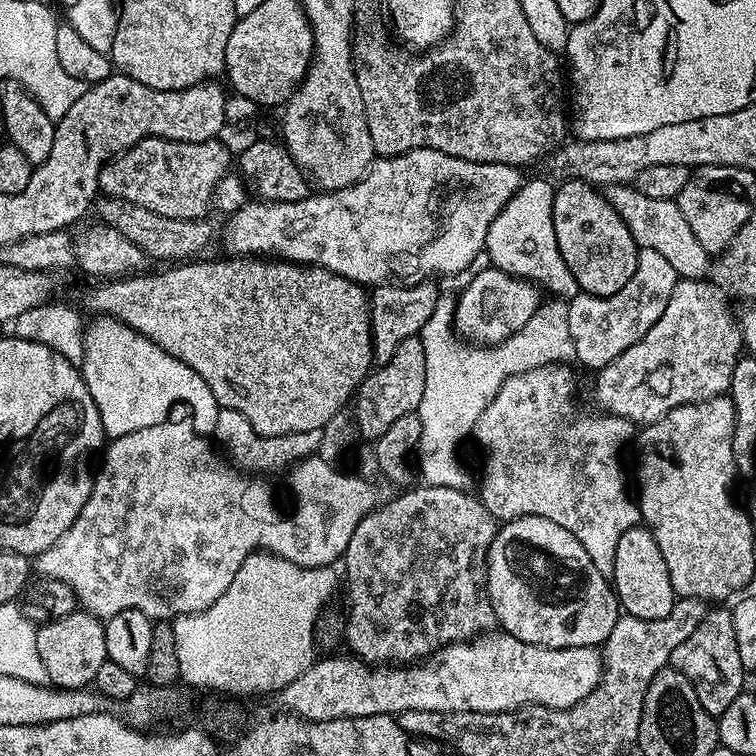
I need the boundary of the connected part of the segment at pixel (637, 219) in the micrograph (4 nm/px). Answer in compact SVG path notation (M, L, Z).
M631 183L609 184L602 193L610 206L625 220L639 249L658 250L658 254L662 254L662 258L674 266L677 277L685 280L703 280L709 275L710 253L702 246L702 242L698 242L698 238L694 238L694 230L690 230L675 199L650 198Z

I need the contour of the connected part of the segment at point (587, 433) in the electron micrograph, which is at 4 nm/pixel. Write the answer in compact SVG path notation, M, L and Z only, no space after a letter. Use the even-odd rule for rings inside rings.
M552 363L548 365L542 365L540 368L526 370L524 373L514 374L509 376L505 383L502 385L501 389L498 390L498 394L490 402L488 409L482 413L481 417L478 418L477 424L474 431L474 439L484 447L484 477L479 477L478 480L478 495L482 503L486 506L486 510L490 510L490 514L496 517L497 521L507 522L510 520L516 520L520 516L537 516L538 518L550 518L550 522L558 522L558 526L562 526L566 530L570 530L574 534L574 538L578 538L578 542L582 542L582 546L586 550L586 554L590 554L590 562L594 562L594 566L598 566L598 570L605 574L610 574L614 570L614 550L618 550L618 538L622 534L626 534L626 530L637 527L641 523L642 517L640 514L640 505L635 499L632 500L628 497L628 492L624 489L624 472L620 469L620 451L624 448L624 443L632 436L632 429L634 429L634 424L631 420L627 420L626 417L620 417L616 415L609 414L599 414L600 416L568 416L572 412L572 395L576 392L576 376L571 372L572 369L567 363Z

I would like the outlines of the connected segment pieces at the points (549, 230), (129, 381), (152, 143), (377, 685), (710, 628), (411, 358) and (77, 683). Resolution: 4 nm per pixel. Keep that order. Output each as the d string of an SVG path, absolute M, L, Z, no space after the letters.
M525 179L520 188L502 206L498 218L490 222L490 230L486 234L486 256L489 256L491 267L500 268L512 276L521 276L531 280L545 293L560 294L564 284L573 283L572 274L560 257L558 242L555 241L554 220L551 210L554 206L555 191L553 185L544 180Z
M100 314L96 320L87 325L84 330L84 362L82 365L82 375L94 402L100 411L102 426L105 437L115 438L125 436L134 430L142 430L146 426L158 426L173 415L172 407L175 404L188 404L192 411L190 423L197 432L201 434L212 434L216 431L220 405L216 403L214 394L210 386L186 362L166 354L150 338L143 336L141 332L136 332L129 324L116 319L113 316Z
M147 136L128 148L119 156L112 157L100 172L99 187L108 189L111 195L121 200L129 200L138 206L146 206L146 210L154 210L154 214L162 214L166 218L179 220L203 220L209 214L208 208L213 207L215 187L229 171L228 148L220 144L219 139L206 142L182 142L181 140L163 140L157 136Z
M500 630L495 634L481 634L467 642L461 642L458 644L448 644L446 647L440 649L438 652L432 653L431 657L423 662L417 662L411 666L373 666L351 654L345 654L345 656L336 656L340 654L332 654L329 660L324 660L324 658L317 659L316 663L310 666L310 670L306 670L306 674L298 674L298 678L294 678L294 682L290 682L290 686L286 686L280 693L278 693L278 700L280 700L280 704L285 713L291 714L293 716L298 716L302 720L337 720L338 718L358 718L359 716L386 716L389 714L399 714L401 712L413 712L414 710L430 710L431 712L443 712L443 713L451 713L451 712L484 712L484 713L497 713L497 712L511 712L517 708L526 708L530 704L540 704L544 708L572 708L575 704L587 701L588 695L592 693L597 686L600 685L600 677L604 674L604 661L602 659L601 653L597 651L596 648L543 648L542 646L538 646L537 644L527 644L526 642L522 642L518 638L514 638L513 636L509 636L507 632Z
M716 606L705 611L702 622L698 622L698 630L686 638L674 650L670 666L686 678L690 678L690 686L694 686L694 694L698 694L698 702L702 702L702 710L714 717L719 717L730 707L730 702L745 691L744 675L746 669L742 662L742 654L738 654L738 638L734 634L734 618L731 611L724 606Z
M411 336L402 342L402 346L398 346L398 350L394 350L394 358L390 358L390 362L373 367L356 389L354 400L360 403L359 435L377 438L389 431L398 418L415 413L422 401L425 379L425 351L419 336Z
M83 610L66 614L37 627L36 641L42 666L46 666L48 684L58 688L88 688L102 663L108 660L104 620Z

